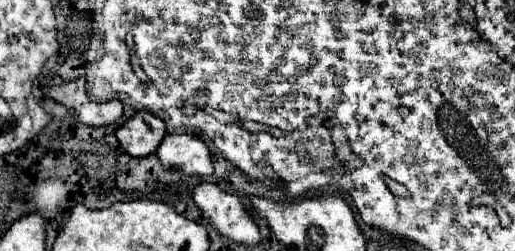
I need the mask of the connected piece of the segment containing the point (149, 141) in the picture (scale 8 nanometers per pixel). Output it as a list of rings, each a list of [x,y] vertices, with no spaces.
[[[138,111],[116,131],[120,145],[132,157],[146,157],[154,153],[162,143],[164,135],[166,135],[164,121],[148,111]]]

